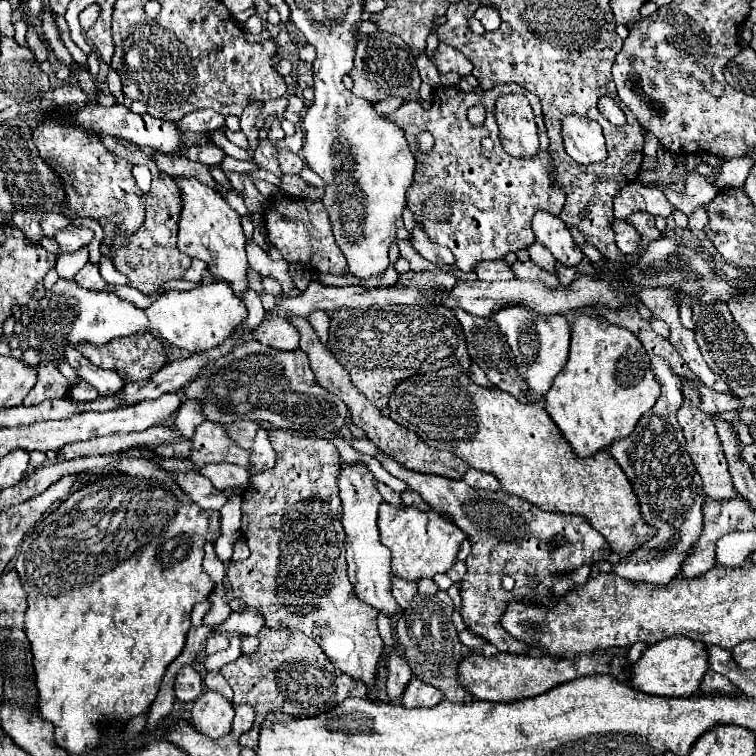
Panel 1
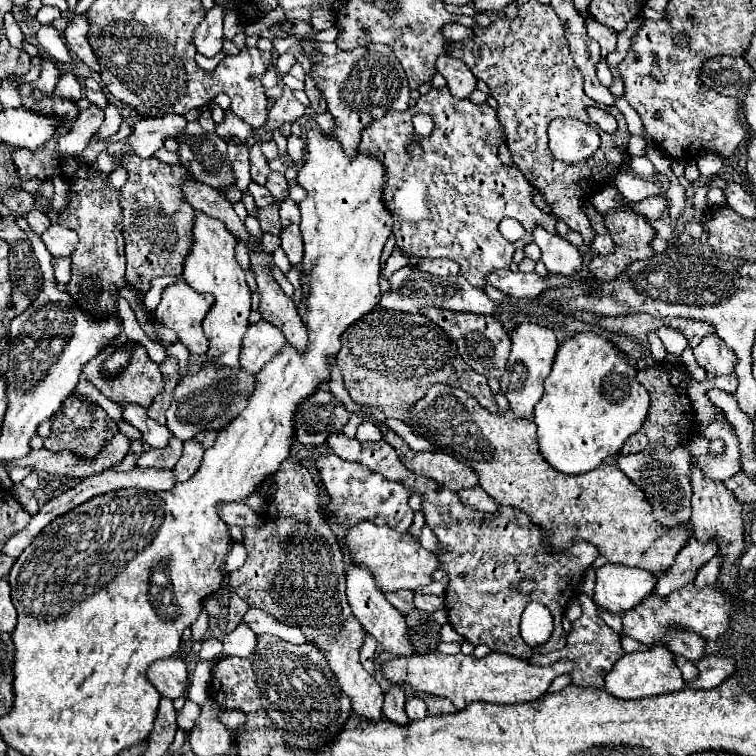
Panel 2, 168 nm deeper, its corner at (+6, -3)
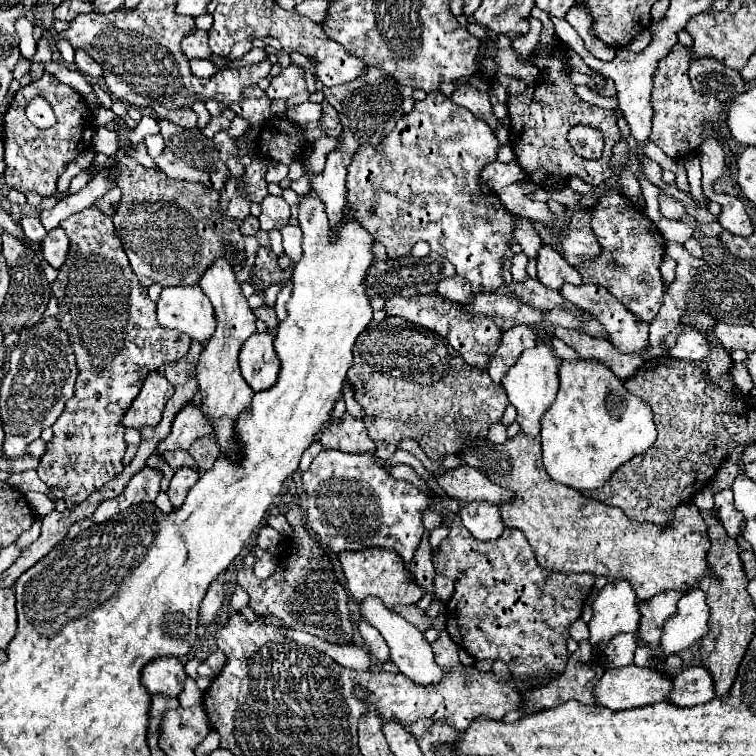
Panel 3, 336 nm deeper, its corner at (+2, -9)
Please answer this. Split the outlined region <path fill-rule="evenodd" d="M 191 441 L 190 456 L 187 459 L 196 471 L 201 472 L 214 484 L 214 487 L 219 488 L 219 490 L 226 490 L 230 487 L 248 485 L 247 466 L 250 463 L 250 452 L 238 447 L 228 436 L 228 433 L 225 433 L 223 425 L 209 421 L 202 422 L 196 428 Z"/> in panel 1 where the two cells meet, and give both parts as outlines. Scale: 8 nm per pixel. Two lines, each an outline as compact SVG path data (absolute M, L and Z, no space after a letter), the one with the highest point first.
M202 422L191 441L190 456L187 459L196 470L213 463L227 462L243 468L247 468L250 463L250 452L238 447L220 423Z
M227 462L213 463L204 465L196 471L201 472L219 490L247 486L249 483L247 468L237 466L237 464L229 464Z

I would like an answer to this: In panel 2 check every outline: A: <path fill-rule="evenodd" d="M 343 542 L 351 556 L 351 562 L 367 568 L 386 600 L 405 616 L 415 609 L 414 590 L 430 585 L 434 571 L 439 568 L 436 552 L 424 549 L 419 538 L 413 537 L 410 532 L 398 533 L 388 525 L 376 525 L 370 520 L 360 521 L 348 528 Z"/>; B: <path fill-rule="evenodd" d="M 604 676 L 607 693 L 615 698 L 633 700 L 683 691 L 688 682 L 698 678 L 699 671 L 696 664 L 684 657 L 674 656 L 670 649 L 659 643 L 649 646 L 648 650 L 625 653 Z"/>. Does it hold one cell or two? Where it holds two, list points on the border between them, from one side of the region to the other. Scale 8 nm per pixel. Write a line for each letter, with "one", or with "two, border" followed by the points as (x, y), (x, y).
A: two, border (413, 592), (401, 588), (388, 591), (385, 594)
B: two, border (675, 656), (674, 664), (686, 684)

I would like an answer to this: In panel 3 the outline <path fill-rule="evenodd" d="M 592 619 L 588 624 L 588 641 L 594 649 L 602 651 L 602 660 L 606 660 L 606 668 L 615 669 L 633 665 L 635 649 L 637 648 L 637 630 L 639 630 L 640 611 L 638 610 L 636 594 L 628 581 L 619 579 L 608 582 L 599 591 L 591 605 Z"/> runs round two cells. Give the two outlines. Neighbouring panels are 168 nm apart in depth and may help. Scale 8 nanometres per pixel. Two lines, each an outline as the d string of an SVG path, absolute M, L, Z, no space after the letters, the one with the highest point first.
M628 581L608 582L591 605L588 641L594 649L604 650L621 633L637 634L640 611L636 594Z
M621 633L613 638L602 650L602 660L606 660L606 668L615 669L633 665L637 636L632 633Z

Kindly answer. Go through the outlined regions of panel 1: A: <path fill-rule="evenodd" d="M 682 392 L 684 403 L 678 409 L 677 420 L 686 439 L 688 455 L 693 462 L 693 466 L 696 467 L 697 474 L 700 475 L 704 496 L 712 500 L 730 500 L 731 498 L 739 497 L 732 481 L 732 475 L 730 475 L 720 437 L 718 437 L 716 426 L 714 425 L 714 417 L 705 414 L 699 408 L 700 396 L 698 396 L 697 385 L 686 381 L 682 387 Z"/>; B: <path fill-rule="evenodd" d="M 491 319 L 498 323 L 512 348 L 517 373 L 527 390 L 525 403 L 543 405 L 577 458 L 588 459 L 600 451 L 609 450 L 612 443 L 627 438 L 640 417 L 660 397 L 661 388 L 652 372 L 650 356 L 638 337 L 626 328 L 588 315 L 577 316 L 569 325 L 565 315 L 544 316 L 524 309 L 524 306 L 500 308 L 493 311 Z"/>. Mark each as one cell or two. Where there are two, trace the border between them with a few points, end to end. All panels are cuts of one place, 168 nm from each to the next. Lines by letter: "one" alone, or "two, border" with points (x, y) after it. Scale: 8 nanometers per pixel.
A: one
B: two, border (571, 325), (567, 359), (554, 376), (551, 385), (543, 397), (542, 403)

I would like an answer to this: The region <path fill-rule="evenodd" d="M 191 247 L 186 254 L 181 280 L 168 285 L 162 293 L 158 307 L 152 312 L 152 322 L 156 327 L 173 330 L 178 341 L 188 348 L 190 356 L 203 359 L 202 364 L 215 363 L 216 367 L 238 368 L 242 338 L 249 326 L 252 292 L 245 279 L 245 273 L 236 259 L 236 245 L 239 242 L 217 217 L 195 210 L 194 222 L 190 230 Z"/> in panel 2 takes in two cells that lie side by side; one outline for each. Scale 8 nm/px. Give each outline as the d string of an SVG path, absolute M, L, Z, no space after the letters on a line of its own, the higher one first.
M195 210L190 230L191 247L186 254L181 279L189 283L198 293L210 293L215 298L212 309L202 325L210 347L202 358L202 364L215 363L216 367L238 368L242 338L249 326L252 292L245 279L245 273L236 259L236 245L239 242L217 217Z
M181 279L164 289L158 307L152 312L152 322L156 327L173 330L177 334L178 341L184 343L188 351L190 351L190 356L202 359L210 347L208 337L204 334L202 322L210 309L212 309L214 300L215 298L212 294L198 293L189 283Z

